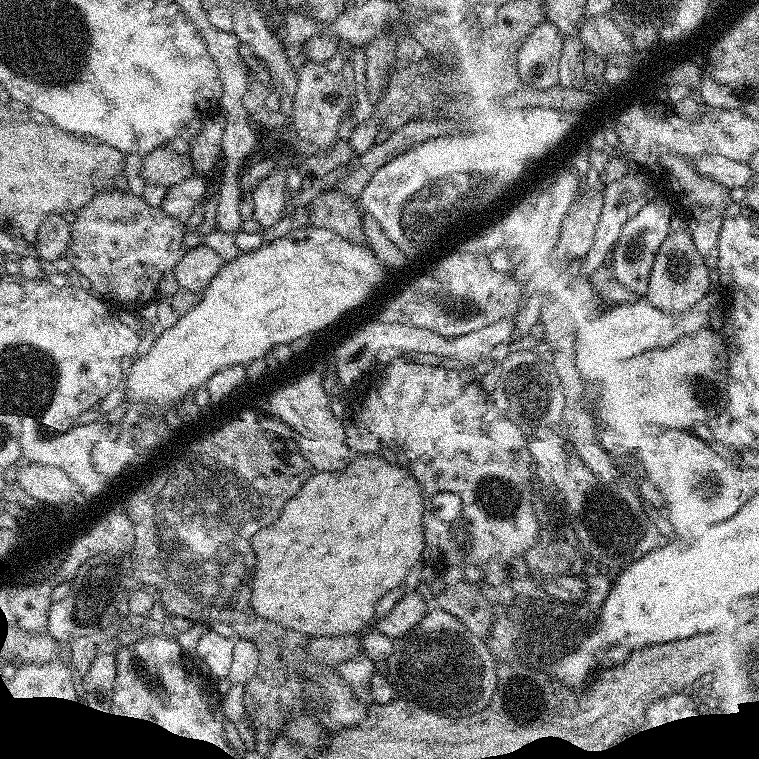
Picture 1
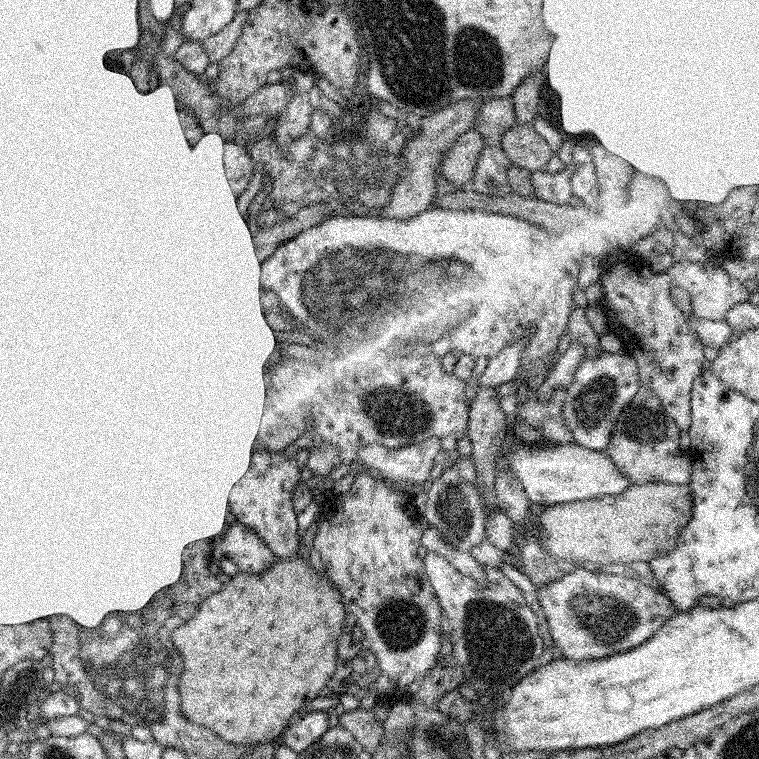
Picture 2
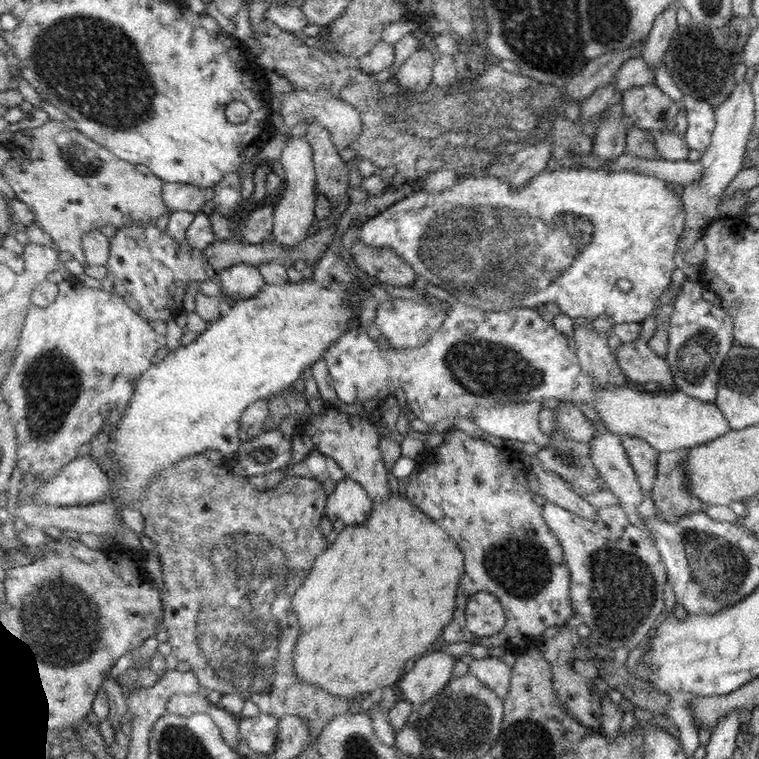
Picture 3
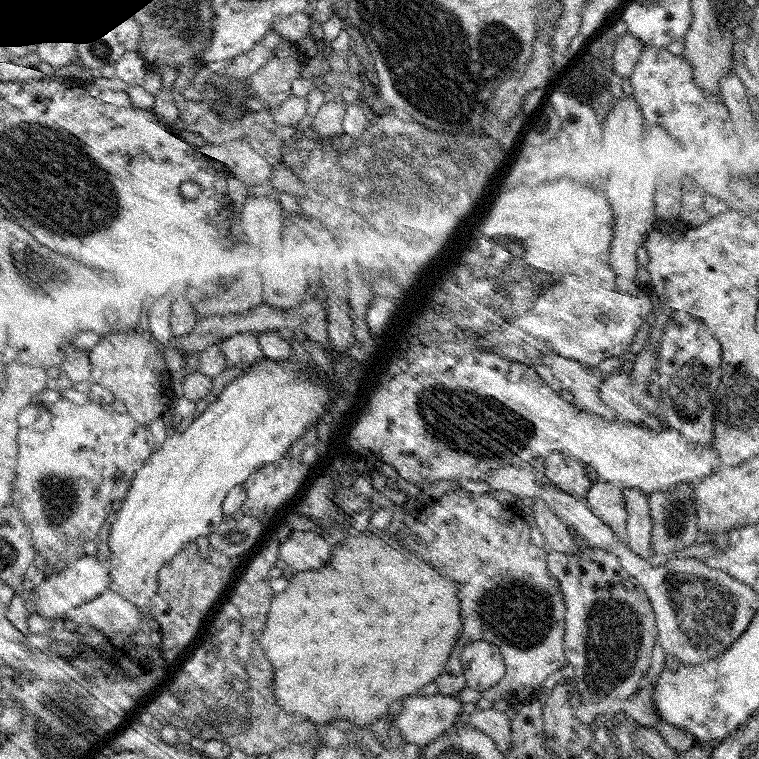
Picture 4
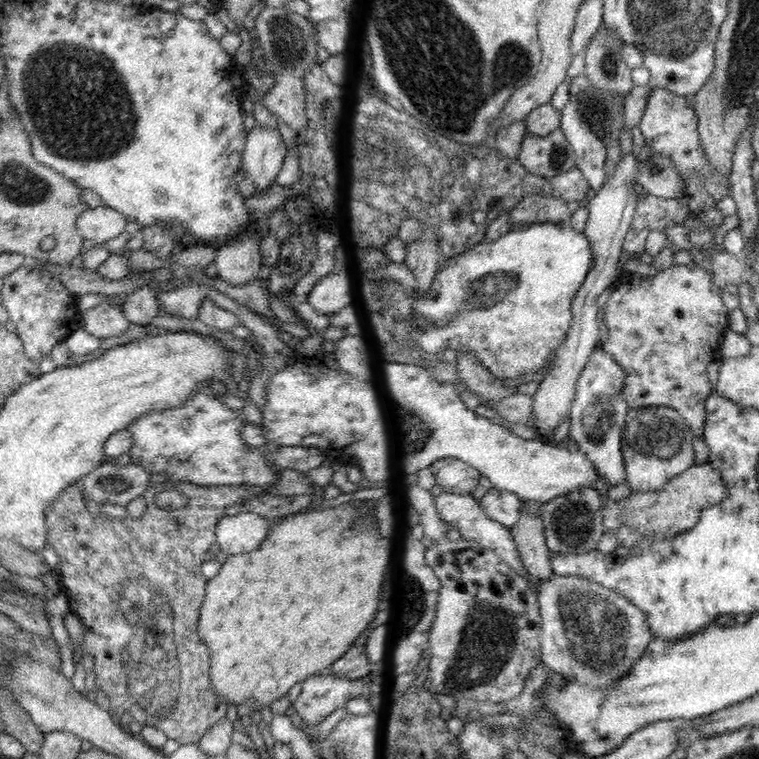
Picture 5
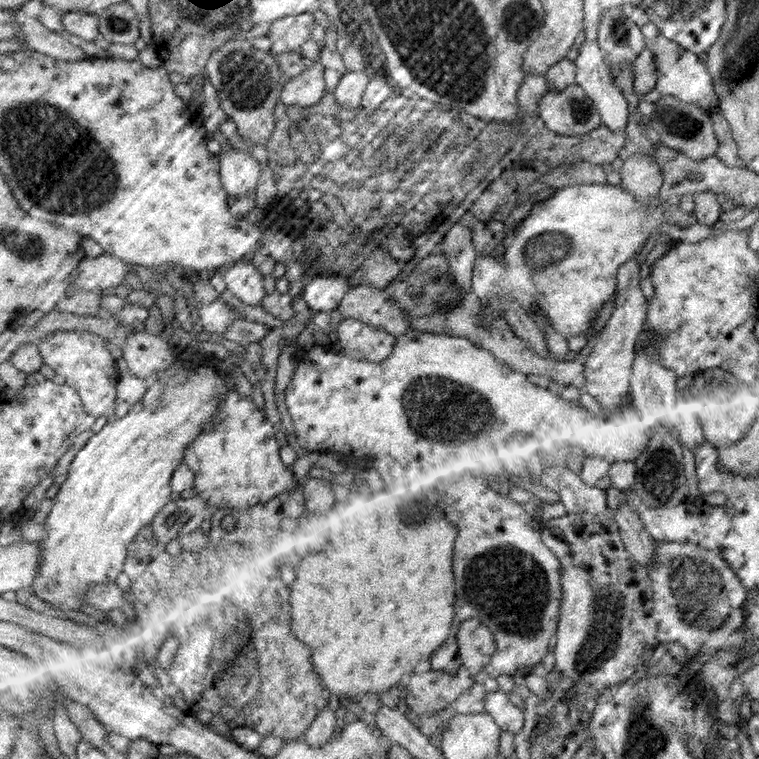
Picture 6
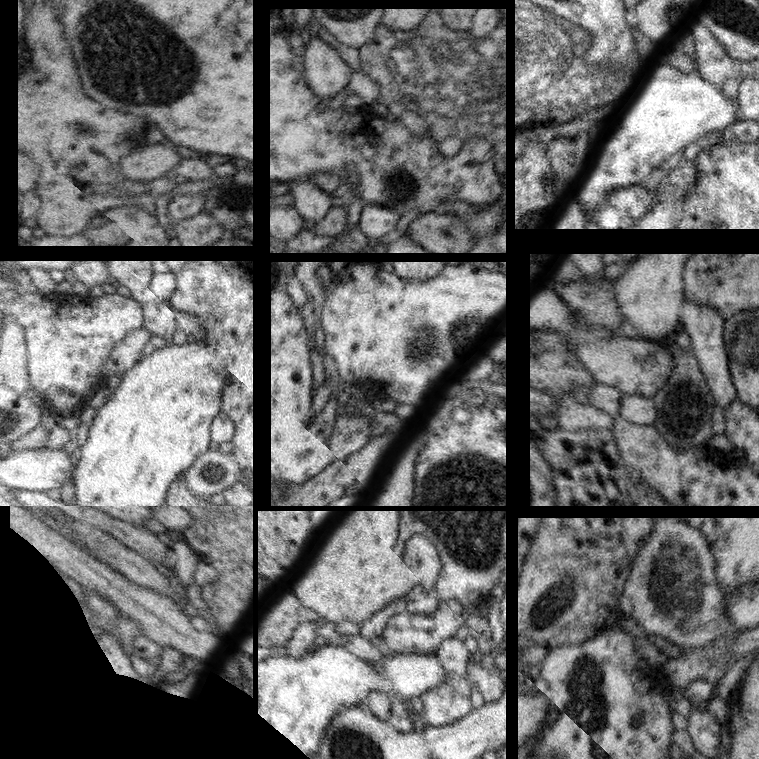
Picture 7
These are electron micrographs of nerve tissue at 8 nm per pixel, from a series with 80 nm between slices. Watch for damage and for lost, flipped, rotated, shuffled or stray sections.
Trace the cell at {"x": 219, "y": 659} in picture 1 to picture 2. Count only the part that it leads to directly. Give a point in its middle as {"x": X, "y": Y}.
{"x": 144, "y": 757}

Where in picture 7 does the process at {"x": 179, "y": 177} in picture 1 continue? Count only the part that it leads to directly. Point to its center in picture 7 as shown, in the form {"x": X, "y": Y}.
{"x": 150, "y": 162}

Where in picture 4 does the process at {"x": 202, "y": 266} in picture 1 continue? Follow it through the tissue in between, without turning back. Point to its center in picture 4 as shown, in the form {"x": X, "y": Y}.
{"x": 246, "y": 348}

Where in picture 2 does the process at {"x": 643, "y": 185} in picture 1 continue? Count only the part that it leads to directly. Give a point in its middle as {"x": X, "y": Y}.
{"x": 565, "y": 367}

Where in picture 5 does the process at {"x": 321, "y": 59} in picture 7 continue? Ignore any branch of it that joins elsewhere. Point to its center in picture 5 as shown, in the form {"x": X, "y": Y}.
{"x": 266, "y": 153}

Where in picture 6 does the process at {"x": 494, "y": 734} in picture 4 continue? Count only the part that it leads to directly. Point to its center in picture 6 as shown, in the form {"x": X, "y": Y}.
{"x": 511, "y": 718}

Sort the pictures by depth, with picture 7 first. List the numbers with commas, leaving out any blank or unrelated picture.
7, 6, 5, 4, 3, 2, 1

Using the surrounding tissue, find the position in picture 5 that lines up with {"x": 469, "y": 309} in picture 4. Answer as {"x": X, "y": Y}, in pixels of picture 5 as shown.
{"x": 413, "y": 326}

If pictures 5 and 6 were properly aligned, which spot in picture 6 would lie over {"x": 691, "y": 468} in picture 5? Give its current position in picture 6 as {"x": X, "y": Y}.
{"x": 758, "y": 413}

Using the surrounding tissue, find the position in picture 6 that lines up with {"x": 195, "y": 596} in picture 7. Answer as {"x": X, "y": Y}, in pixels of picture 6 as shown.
{"x": 166, "y": 671}

